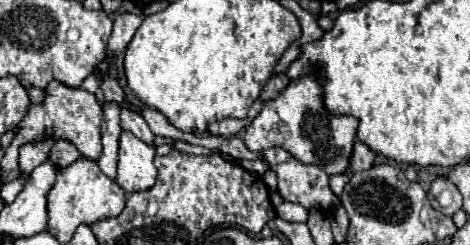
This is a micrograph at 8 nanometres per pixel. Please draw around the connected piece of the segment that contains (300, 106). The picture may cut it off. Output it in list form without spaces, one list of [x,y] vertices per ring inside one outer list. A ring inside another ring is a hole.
[[[303,75],[291,81],[277,99],[265,103],[259,117],[255,117],[245,129],[243,141],[257,153],[269,147],[281,147],[301,163],[311,163],[321,167],[327,175],[337,175],[349,169],[355,131],[357,119],[349,115],[331,115],[323,105],[319,81],[313,75]]]

